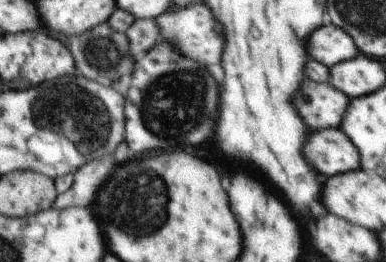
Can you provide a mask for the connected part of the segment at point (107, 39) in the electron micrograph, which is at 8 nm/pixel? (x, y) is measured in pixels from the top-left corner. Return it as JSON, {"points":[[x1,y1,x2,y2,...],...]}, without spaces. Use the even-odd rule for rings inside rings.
{"points":[[108,21,79,35,56,35,59,43,63,43,73,55,77,73,84,75,89,81,101,82,107,86,119,81,123,75,133,75,136,60,131,57,127,33,117,33,109,27]]}

